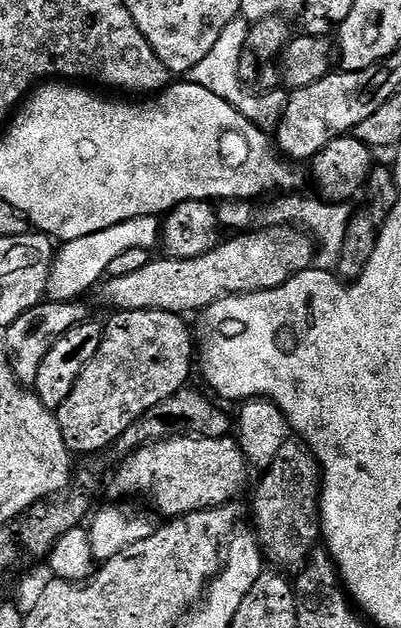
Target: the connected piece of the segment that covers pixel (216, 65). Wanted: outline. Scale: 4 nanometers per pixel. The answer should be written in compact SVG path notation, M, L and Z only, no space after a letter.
M240 17L234 19L221 31L221 35L217 39L213 49L209 51L191 69L188 71L188 82L201 85L202 88L208 89L211 93L221 97L222 100L227 101L243 117L252 121L262 131L272 132L279 126L279 121L284 113L284 107L287 104L288 92L283 89L276 89L274 91L267 91L264 93L253 92L244 87L240 80L240 61L241 53L244 51L245 40L248 37L248 29L250 23L246 19Z

